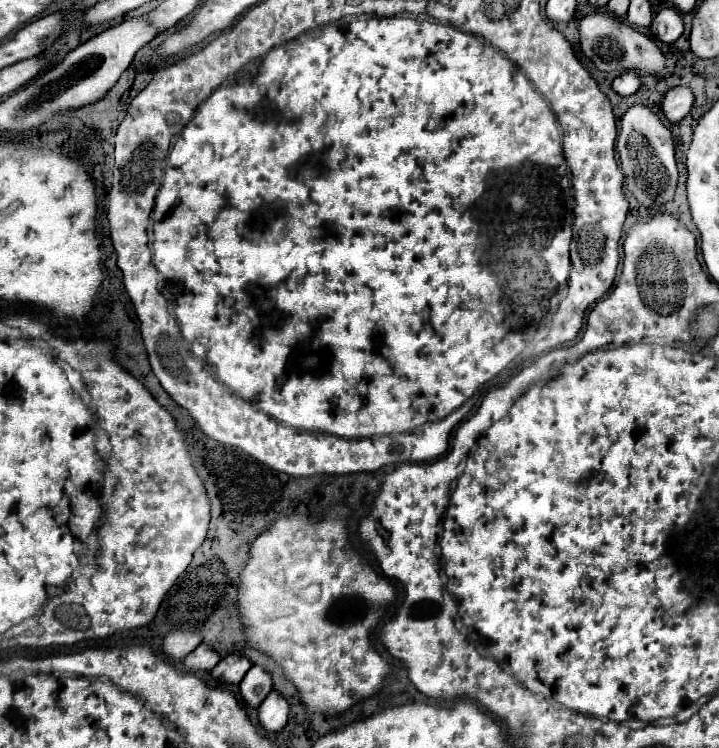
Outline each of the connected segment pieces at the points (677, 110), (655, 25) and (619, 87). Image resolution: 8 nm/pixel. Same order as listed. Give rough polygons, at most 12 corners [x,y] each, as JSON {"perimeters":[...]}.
{"perimeters":[[[674,86],[662,100],[662,112],[678,122],[694,104],[692,90]],[[662,8],[650,32],[666,44],[680,38],[682,14],[676,8]],[[626,70],[614,78],[612,88],[620,96],[634,94],[642,84],[638,72]]]}

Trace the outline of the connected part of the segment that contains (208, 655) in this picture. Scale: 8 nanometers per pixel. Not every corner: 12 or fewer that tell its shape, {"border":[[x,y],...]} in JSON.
{"border":[[202,642],[184,658],[188,670],[212,670],[218,652]]}

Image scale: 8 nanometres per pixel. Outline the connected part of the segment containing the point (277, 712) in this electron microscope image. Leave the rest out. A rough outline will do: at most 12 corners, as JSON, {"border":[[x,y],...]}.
{"border":[[272,690],[258,708],[258,720],[268,732],[278,732],[290,706]]}

